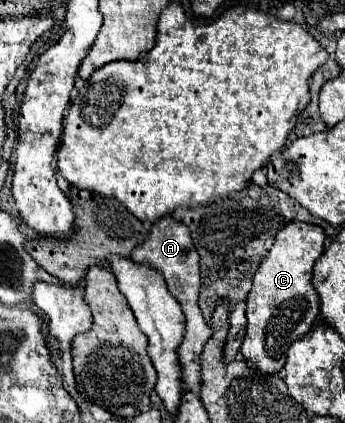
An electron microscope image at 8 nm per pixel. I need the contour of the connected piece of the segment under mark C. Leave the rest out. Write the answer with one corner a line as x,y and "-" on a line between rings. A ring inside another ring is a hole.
288,222
278,230
274,246
268,250
252,280
252,290
246,300
248,326
242,342
242,356
248,362
254,362
256,370
262,374
280,372
286,362
290,342
310,332
312,324
320,316
320,298
312,286
312,274
316,260
324,252
324,240
326,236
320,226

